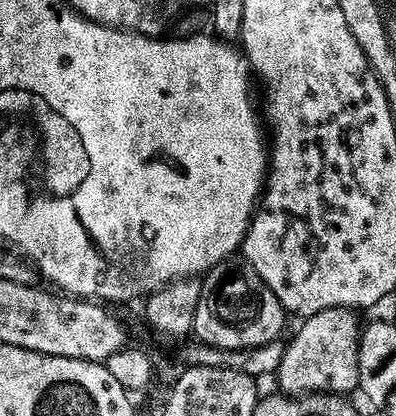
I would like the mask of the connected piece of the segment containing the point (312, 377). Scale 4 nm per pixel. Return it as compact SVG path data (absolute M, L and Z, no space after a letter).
M344 306L316 312L310 318L302 318L302 327L285 343L282 359L276 371L277 389L286 396L299 394L341 394L359 389L358 341L359 315Z

